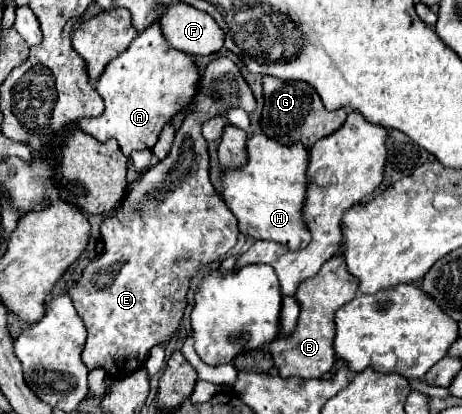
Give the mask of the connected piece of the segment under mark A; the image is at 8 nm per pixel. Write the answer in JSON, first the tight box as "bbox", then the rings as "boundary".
{"bbox":[73,23,199,157],"boundary":[[[157,23],[141,31],[131,45],[101,73],[97,79],[97,93],[105,101],[105,111],[99,117],[79,119],[73,125],[87,135],[93,135],[97,141],[117,139],[123,143],[123,155],[131,157],[133,151],[153,149],[161,129],[173,119],[173,115],[189,105],[195,83],[199,79],[193,59],[167,45]]]}

